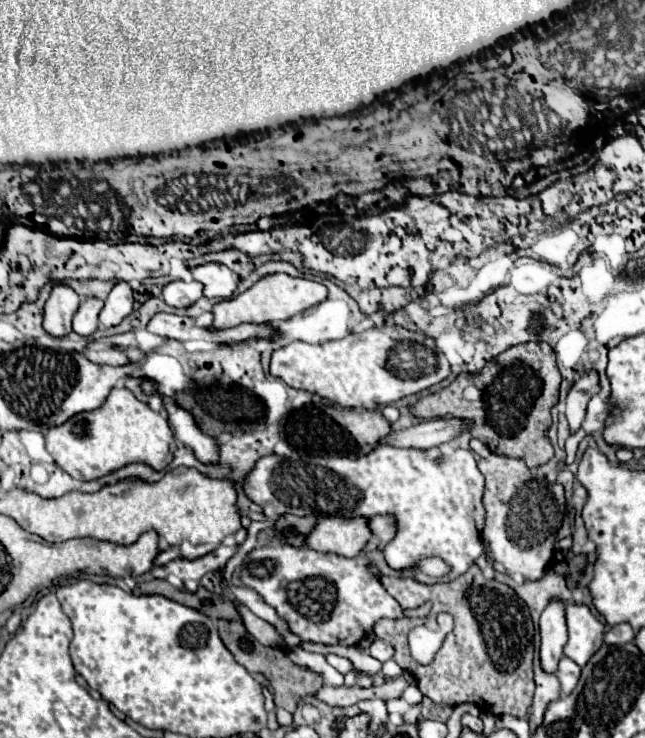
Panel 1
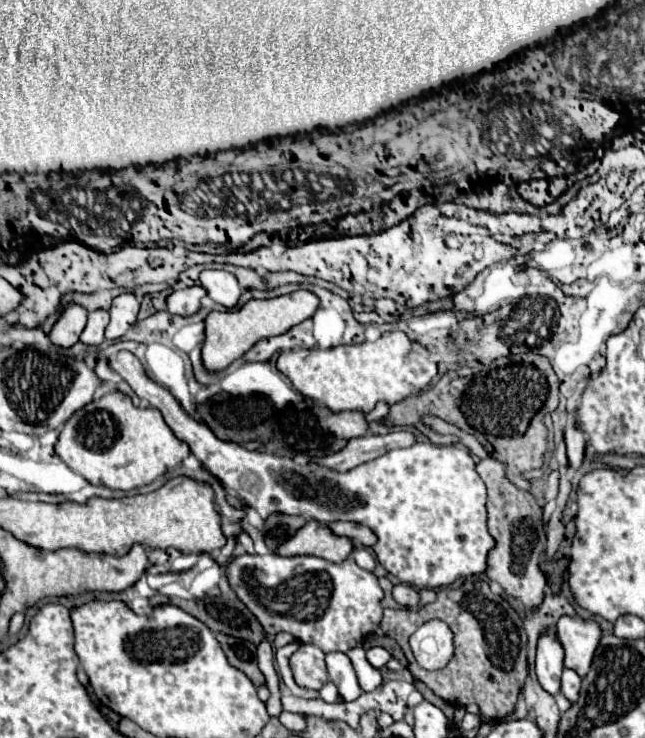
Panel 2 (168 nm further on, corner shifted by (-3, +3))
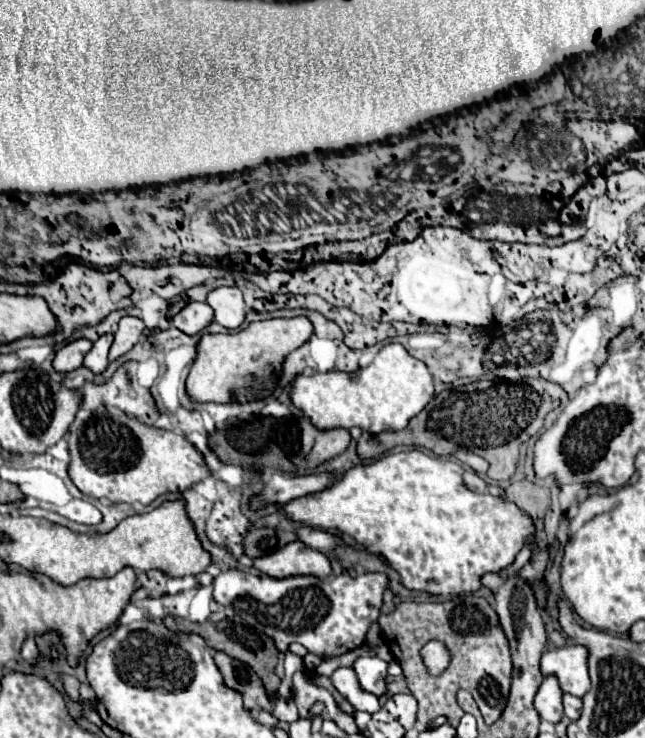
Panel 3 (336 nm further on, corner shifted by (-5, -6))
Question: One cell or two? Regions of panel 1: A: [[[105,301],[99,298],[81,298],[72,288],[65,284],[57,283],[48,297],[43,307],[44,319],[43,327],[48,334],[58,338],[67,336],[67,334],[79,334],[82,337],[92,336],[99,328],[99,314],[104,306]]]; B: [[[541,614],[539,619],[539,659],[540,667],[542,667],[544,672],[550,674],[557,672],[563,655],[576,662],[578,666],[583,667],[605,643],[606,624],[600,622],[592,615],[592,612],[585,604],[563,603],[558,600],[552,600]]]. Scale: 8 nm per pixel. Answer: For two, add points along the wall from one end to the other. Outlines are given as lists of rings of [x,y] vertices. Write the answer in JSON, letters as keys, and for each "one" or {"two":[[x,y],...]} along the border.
{"A":{"two":[[82,298],[72,318],[73,329]]},"B":{"two":[[565,603],[563,612],[565,615],[567,639],[562,648],[563,654]]}}

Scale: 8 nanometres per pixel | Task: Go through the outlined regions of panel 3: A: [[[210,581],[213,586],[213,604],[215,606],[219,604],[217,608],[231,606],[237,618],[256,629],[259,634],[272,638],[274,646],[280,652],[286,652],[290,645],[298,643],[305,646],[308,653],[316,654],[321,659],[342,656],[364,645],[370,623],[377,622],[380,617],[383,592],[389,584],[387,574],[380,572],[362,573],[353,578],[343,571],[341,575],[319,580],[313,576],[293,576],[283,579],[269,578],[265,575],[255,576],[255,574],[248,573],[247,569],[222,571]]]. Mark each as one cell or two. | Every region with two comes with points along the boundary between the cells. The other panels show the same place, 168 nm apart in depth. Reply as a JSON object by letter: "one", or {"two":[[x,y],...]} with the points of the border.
{"A":"one"}

